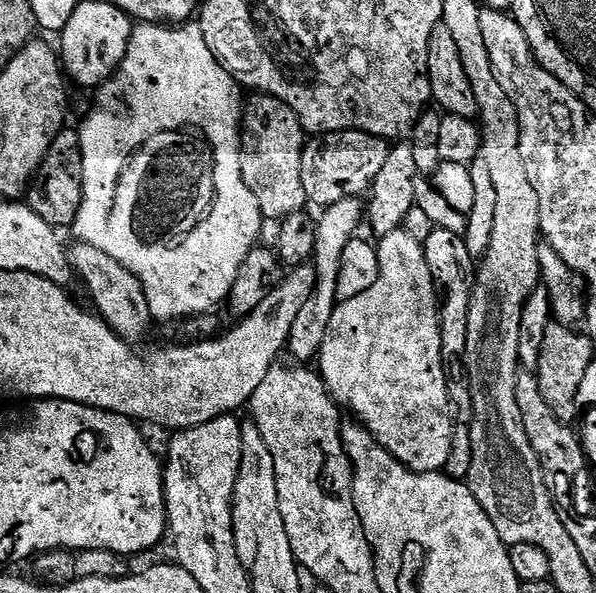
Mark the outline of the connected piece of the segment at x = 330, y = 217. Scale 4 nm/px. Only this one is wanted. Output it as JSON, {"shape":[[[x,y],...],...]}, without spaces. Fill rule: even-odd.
{"shape":[[[354,198],[335,202],[330,208],[324,209],[316,221],[317,233],[315,234],[315,250],[311,261],[315,269],[315,283],[311,298],[303,302],[295,323],[291,325],[291,334],[287,345],[288,355],[293,355],[297,362],[316,361],[318,359],[323,338],[327,334],[327,326],[331,326],[331,314],[335,314],[338,306],[337,279],[339,266],[343,258],[343,250],[358,235],[357,227],[363,224],[363,204],[360,199]],[[317,267],[317,268],[316,268]]]}

